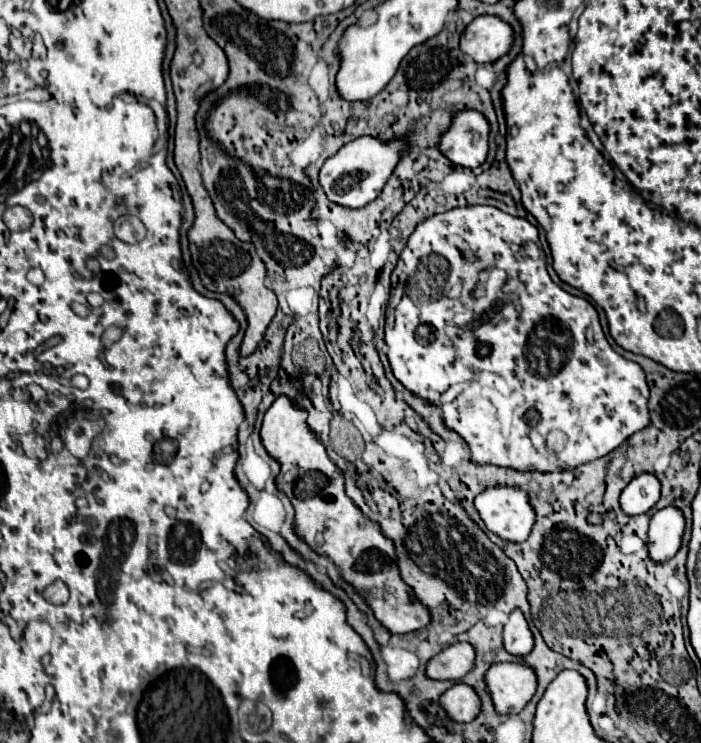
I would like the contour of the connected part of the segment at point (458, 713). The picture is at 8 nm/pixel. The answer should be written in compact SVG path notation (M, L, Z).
M467 684L451 686L441 698L441 708L455 722L471 722L479 714L479 696L467 688Z

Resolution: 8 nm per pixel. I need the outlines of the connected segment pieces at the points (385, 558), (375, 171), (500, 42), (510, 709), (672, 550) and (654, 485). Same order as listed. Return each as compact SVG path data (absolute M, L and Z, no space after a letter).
M279 396L271 404L271 408L265 412L263 424L261 424L261 444L267 450L267 454L279 462L279 466L281 466L279 476L291 484L291 492L287 496L291 498L291 504L295 508L293 532L299 538L303 538L311 550L327 556L339 568L343 580L347 584L351 584L355 588L355 592L359 592L359 596L365 598L365 602L373 610L375 618L389 632L407 634L407 632L413 632L413 630L427 626L431 622L431 614L427 608L423 608L423 604L419 604L413 598L411 588L407 588L407 584L403 584L403 580L399 578L393 542L389 538L385 538L379 532L379 526L375 522L371 522L367 516L363 516L363 512L359 512L359 508L355 508L355 504L347 498L345 488L343 488L341 470L329 460L323 444L319 444L317 436L307 428L305 420L307 420L307 412L297 410L291 404L291 400L287 400L287 396Z
M361 136L349 144L345 144L335 156L327 158L319 170L319 184L325 192L325 196L345 208L363 208L379 192L383 190L383 184L391 176L395 164L399 162L399 156L407 150L407 144L403 140L391 140L389 144L379 142L371 136Z
M477 16L461 34L461 50L477 64L495 62L513 44L513 30L497 16Z
M493 664L485 684L497 714L519 714L535 694L535 672L523 664Z
M667 506L657 510L649 524L649 558L657 564L667 562L681 548L681 536L685 530L685 518L679 508Z
M641 474L621 492L621 510L629 516L649 512L659 500L659 480L655 474Z

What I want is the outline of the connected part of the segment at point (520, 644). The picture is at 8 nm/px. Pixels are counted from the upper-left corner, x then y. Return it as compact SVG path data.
M519 610L509 614L509 622L503 628L503 648L513 656L525 656L533 648L533 634Z

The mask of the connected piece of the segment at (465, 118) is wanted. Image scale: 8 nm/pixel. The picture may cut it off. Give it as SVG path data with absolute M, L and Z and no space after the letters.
M459 110L453 114L451 126L439 138L439 150L453 164L477 168L487 158L489 124L477 110Z

